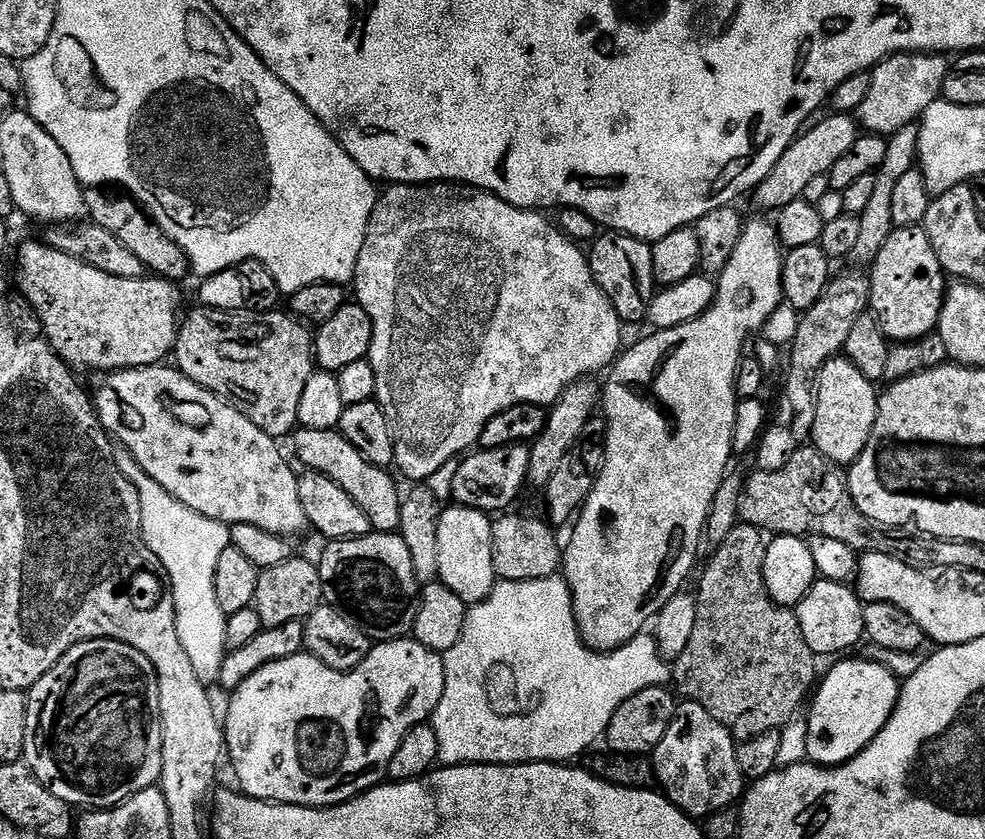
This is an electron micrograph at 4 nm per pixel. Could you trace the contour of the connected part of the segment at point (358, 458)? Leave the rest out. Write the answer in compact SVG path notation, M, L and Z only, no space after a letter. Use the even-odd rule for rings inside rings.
M297 427L291 437L296 447L296 456L304 463L303 467L309 472L326 474L326 478L334 478L354 502L362 510L366 510L366 518L370 518L373 529L378 532L399 533L402 522L402 488L396 485L397 477L387 468L374 466L374 462L366 462L350 442L337 429L310 430ZM293 439L293 440L292 440ZM396 479L396 480L395 480Z

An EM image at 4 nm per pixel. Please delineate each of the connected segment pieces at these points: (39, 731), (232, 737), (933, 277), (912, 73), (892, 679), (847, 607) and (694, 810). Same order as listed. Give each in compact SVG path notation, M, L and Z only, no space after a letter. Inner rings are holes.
M87 640L72 647L26 693L26 738L23 763L62 802L81 809L112 808L138 790L153 787L162 770L162 718L158 702L158 674L134 646L117 640Z
M414 638L403 640L386 640L377 643L368 657L356 668L348 672L326 666L318 658L308 655L307 651L294 654L290 658L282 658L278 662L270 662L262 666L262 670L254 670L242 686L231 693L228 704L228 717L222 720L224 742L227 759L232 759L232 768L236 771L239 791L245 796L252 796L256 800L268 800L271 804L293 804L303 808L335 808L337 804L345 804L355 796L369 792L371 788L385 783L388 776L390 758L394 758L394 750L398 750L398 742L406 738L406 734L414 726L425 723L431 717L432 711L438 706L444 689L444 658L441 653L432 652L422 646Z
M923 227L893 228L886 246L878 250L878 258L870 265L870 279L870 312L889 341L917 340L937 331L944 305L946 273Z
M897 52L885 58L872 69L870 94L866 94L862 106L858 106L854 114L859 127L865 133L887 138L902 130L902 126L916 124L924 111L943 97L949 67L949 57L944 54Z
M852 658L841 659L836 662L841 664L834 665L825 676L823 673L810 700L812 709L808 712L804 748L811 763L826 768L853 760L886 726L900 697L901 681L886 666L859 658L848 659Z
M820 578L813 584L811 590L806 594L806 598L802 598L802 602L797 604L794 611L798 618L798 626L802 626L802 638L806 638L806 646L810 646L810 650L818 658L824 656L836 656L848 654L848 652L857 647L865 639L864 634L864 606L865 603L860 599L860 595L856 593L855 587L846 585L836 578Z
M681 703L670 730L666 730L662 742L650 754L659 791L679 812L693 818L707 818L718 810L733 807L746 791L744 775L738 770L737 743L726 726L700 704Z

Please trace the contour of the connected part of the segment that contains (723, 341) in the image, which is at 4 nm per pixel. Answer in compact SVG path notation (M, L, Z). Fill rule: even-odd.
M748 220L744 226L744 233L742 238L738 238L738 246L734 246L734 254L730 254L730 262L726 262L726 266L718 273L718 279L716 283L716 296L713 298L713 302L710 307L701 314L700 317L694 318L693 321L688 321L684 325L674 326L673 329L666 329L664 331L653 331L653 336L648 336L645 340L640 340L632 349L625 351L623 355L617 359L616 363L612 365L610 371L607 373L608 385L605 383L602 388L602 419L606 425L606 431L604 433L604 465L600 467L600 473L598 478L594 482L594 486L590 490L590 494L586 498L584 507L580 509L578 515L575 517L574 523L571 525L572 537L566 540L566 543L562 548L562 576L563 579L568 581L568 589L572 592L572 609L576 615L576 625L580 631L580 637L584 639L584 643L592 649L593 652L613 652L616 648L621 648L624 644L628 644L635 636L641 635L645 631L644 628L655 621L656 616L662 610L662 606L666 606L666 602L670 602L670 598L674 598L681 591L680 588L684 584L684 579L692 572L692 567L696 564L696 551L699 550L700 544L704 540L704 527L708 521L708 515L710 514L710 506L714 502L714 494L718 494L718 486L722 486L724 477L729 471L728 463L734 459L734 453L732 450L732 439L734 438L734 418L736 417L736 406L738 403L738 397L736 394L736 371L740 365L740 361L744 359L746 355L746 349L744 349L744 343L747 342L748 336L752 336L761 331L764 327L764 323L770 318L770 314L774 314L774 310L778 310L778 306L785 303L784 299L784 287L782 286L782 270L784 269L784 257L785 253L782 251L782 245L780 237L776 235L775 223L769 222L768 224L764 220Z

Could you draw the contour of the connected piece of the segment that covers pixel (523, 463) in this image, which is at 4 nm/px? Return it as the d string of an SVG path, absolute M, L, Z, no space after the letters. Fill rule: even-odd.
M511 444L501 448L480 448L465 455L455 468L456 473L452 476L452 496L456 500L453 501L462 508L500 514L511 509L508 507L519 498L520 491L528 484L530 447L528 444Z

